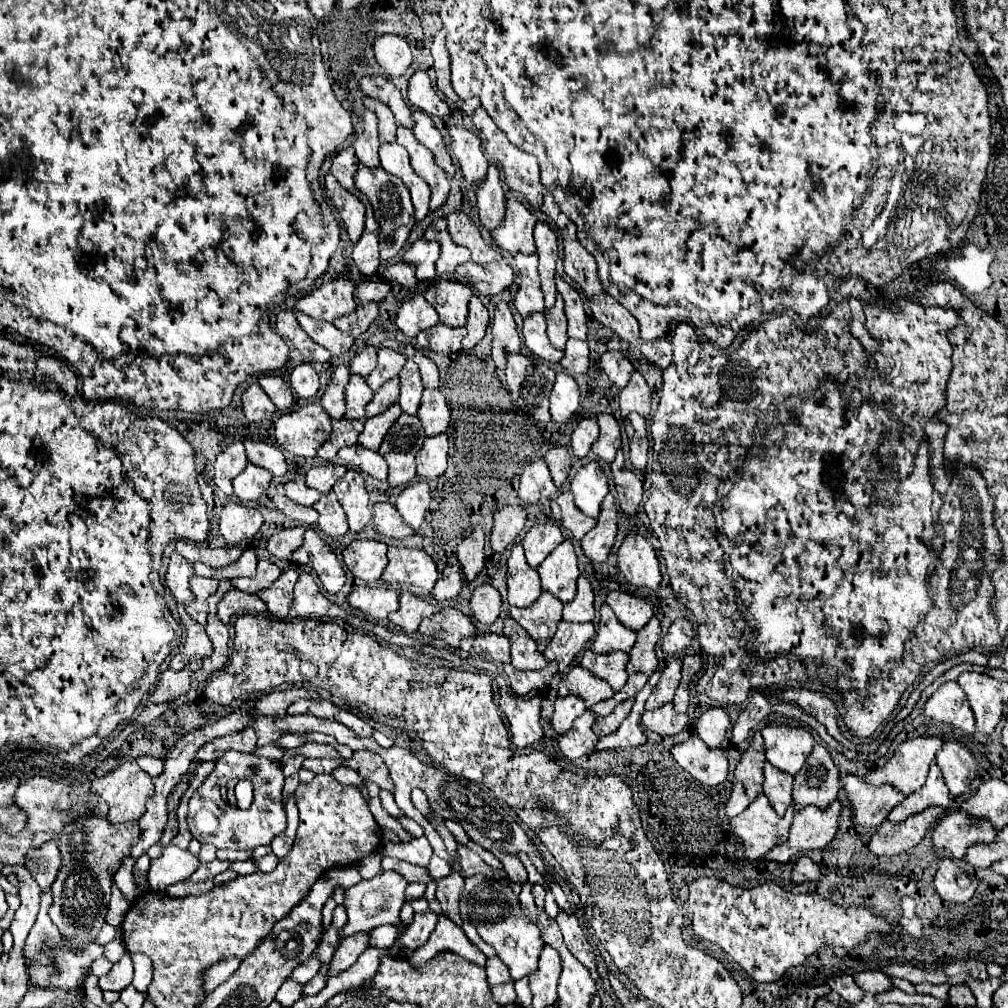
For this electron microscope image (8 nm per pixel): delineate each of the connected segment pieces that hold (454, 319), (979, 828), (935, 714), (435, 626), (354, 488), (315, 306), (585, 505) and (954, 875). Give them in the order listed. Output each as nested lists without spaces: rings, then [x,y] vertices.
[[[447,279],[431,283],[425,291],[425,299],[435,307],[441,323],[449,327],[465,325],[467,303],[471,295],[473,291],[471,287],[467,287],[467,283],[447,281]]]
[[[953,811],[945,815],[935,827],[931,839],[935,847],[943,847],[961,859],[973,843],[993,843],[997,839],[997,829],[991,827],[989,819],[975,819],[965,811]]]
[[[957,681],[943,683],[939,691],[935,691],[935,695],[929,697],[925,705],[925,715],[935,721],[955,725],[965,733],[975,733],[971,705],[967,703],[967,695],[963,695],[963,689],[959,687]]]
[[[449,607],[449,609],[443,609],[443,611],[435,613],[433,617],[429,617],[427,627],[425,627],[425,631],[421,631],[421,635],[431,635],[437,639],[443,639],[449,647],[459,647],[459,641],[463,637],[477,635],[477,627],[465,613]]]
[[[349,469],[333,487],[335,495],[339,497],[339,503],[343,505],[347,519],[349,519],[349,531],[357,533],[371,521],[371,509],[369,509],[369,495],[363,483],[363,477],[359,471]]]
[[[339,275],[301,297],[295,305],[295,311],[303,311],[313,319],[333,321],[339,315],[351,313],[355,309],[353,289],[355,283],[347,275]]]
[[[589,461],[583,465],[571,481],[571,491],[575,495],[575,505],[589,517],[599,515],[599,505],[609,493],[607,477],[599,461]]]
[[[945,857],[939,863],[937,875],[935,875],[935,891],[943,901],[965,903],[975,895],[977,885],[979,885],[979,879],[965,873],[953,859]]]

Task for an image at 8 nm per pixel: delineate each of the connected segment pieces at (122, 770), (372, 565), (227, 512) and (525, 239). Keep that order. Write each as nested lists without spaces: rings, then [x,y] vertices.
[[[123,763],[109,775],[95,779],[91,793],[109,803],[107,821],[139,821],[145,813],[145,803],[153,795],[153,781],[137,763]]]
[[[355,539],[343,551],[343,561],[355,577],[373,583],[387,567],[387,545],[375,539]]]
[[[231,501],[221,511],[219,529],[227,545],[237,545],[243,539],[253,539],[261,525],[263,525],[263,517],[255,507]]]
[[[507,197],[507,211],[503,223],[491,231],[493,241],[511,253],[535,253],[533,227],[537,219],[523,203],[515,197]]]

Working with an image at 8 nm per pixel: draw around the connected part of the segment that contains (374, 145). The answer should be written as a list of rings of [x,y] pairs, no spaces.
[[[373,111],[363,113],[363,133],[353,141],[353,149],[359,161],[367,167],[379,167],[379,135],[377,135],[377,117]]]

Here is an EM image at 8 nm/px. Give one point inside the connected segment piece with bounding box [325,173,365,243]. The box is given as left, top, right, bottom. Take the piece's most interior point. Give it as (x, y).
(352, 211)

